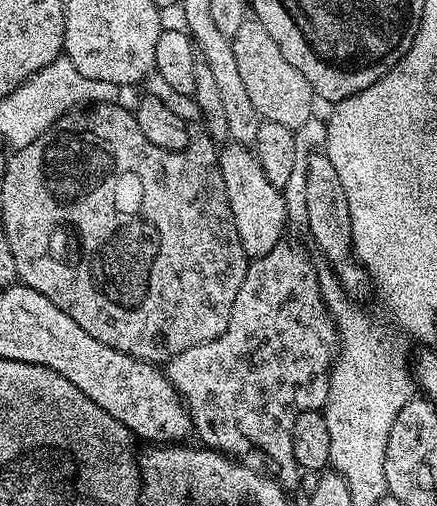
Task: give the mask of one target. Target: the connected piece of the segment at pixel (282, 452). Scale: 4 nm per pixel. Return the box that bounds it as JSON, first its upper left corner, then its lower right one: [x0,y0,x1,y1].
[166,241,338,484]

